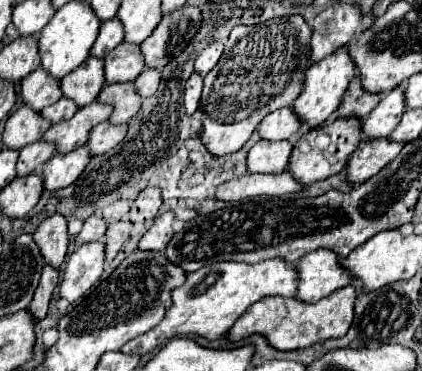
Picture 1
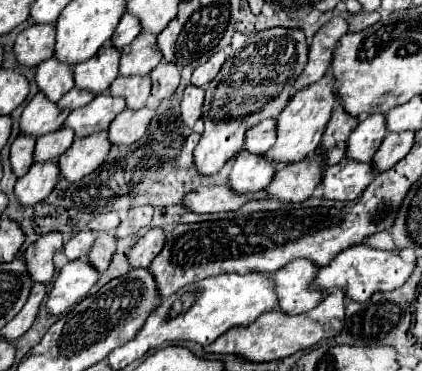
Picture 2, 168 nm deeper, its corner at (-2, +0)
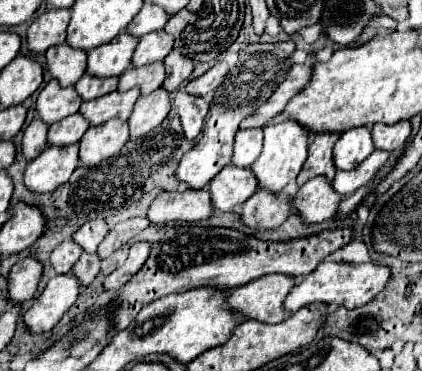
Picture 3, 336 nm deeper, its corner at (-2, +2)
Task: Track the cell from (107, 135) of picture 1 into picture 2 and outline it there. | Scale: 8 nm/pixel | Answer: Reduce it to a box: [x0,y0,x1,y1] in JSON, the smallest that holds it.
[109,107,155,145]

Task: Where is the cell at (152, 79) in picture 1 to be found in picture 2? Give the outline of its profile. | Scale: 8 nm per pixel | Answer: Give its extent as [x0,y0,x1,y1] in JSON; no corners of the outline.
[151,61,181,99]

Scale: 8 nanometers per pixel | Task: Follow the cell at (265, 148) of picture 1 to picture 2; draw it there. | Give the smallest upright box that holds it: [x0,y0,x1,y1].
[227,151,275,195]

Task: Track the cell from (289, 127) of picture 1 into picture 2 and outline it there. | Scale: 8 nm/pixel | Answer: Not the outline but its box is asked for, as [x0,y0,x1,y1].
[245,119,275,155]

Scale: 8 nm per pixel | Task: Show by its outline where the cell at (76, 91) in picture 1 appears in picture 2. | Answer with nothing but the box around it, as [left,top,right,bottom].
[75,45,121,93]

